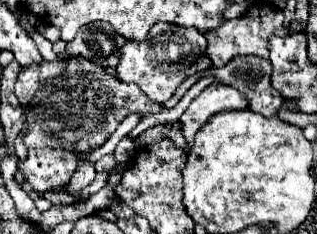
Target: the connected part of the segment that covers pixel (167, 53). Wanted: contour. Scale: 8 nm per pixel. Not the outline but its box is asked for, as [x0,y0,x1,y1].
[117,23,211,103]

